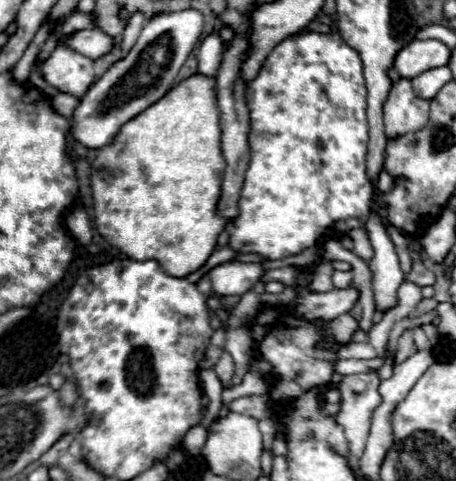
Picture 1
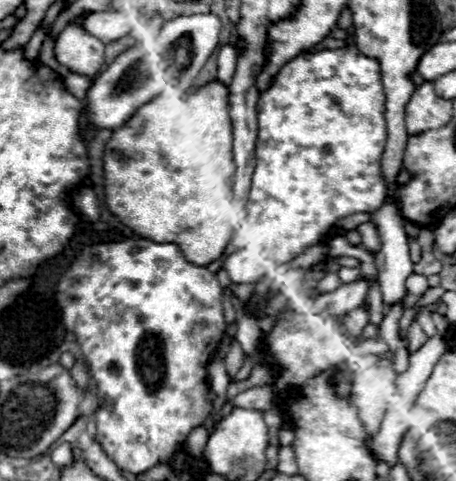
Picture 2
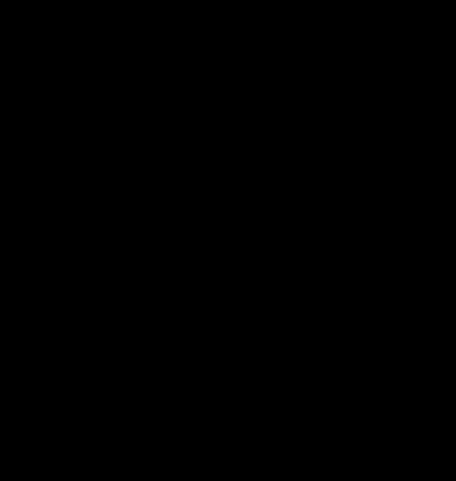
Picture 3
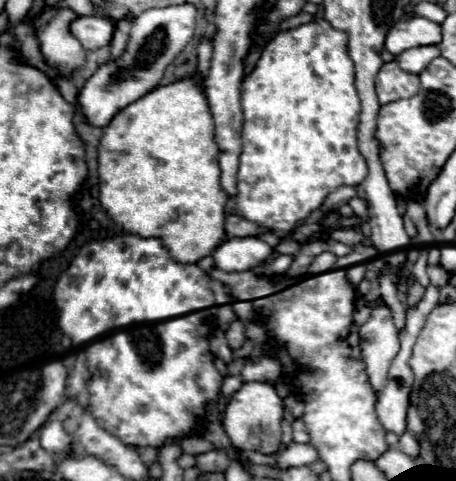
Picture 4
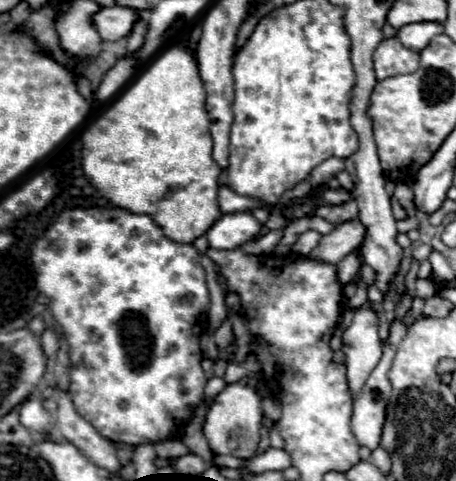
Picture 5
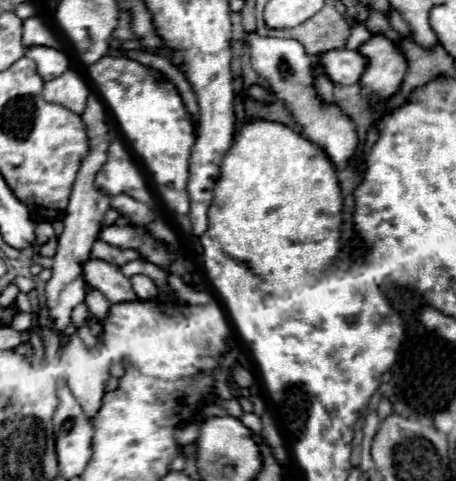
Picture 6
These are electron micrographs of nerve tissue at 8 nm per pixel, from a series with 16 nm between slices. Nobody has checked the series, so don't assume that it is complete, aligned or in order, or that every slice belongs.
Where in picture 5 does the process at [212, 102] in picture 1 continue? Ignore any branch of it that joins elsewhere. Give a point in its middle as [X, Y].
[146, 133]

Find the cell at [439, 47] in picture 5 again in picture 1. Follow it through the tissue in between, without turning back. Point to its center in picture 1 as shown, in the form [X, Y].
[425, 169]

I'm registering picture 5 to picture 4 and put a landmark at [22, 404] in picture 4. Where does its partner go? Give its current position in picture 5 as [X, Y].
[2, 382]

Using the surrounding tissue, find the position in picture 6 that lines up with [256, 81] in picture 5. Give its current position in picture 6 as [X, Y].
[167, 146]

